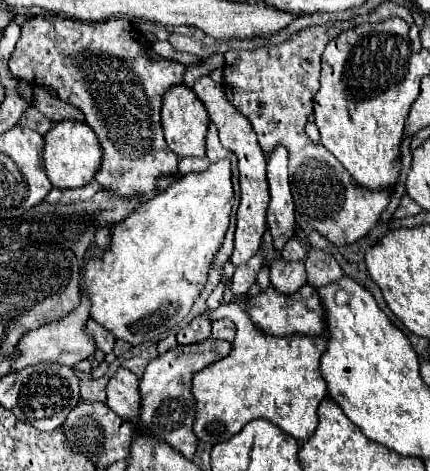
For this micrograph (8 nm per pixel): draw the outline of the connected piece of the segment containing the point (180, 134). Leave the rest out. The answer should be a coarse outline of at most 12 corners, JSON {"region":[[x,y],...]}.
{"region":[[185,84],[163,94],[171,150],[205,156],[209,116]]}

